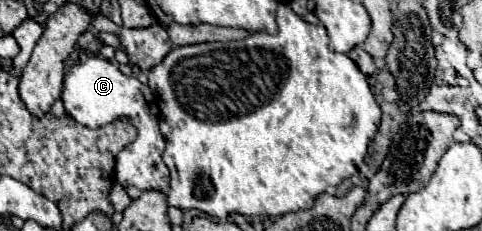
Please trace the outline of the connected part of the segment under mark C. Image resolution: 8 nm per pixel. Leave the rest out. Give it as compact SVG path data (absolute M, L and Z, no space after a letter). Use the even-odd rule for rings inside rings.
M93 55L69 71L63 81L61 99L67 115L85 127L99 127L115 119L127 119L137 129L137 139L117 155L115 179L123 187L135 185L141 191L169 191L169 169L161 159L165 151L165 139L159 131L159 107L147 85L143 85L137 77L123 75L111 61Z

